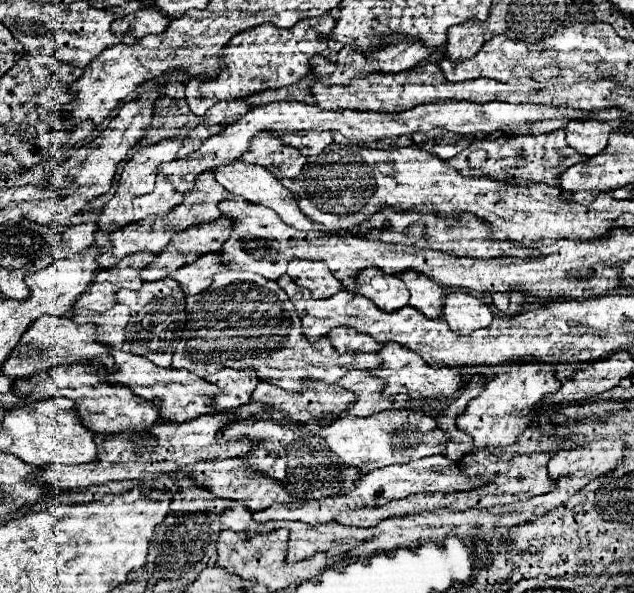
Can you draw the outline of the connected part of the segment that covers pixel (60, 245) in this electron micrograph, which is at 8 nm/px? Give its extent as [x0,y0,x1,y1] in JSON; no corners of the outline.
[50,223,98,259]

